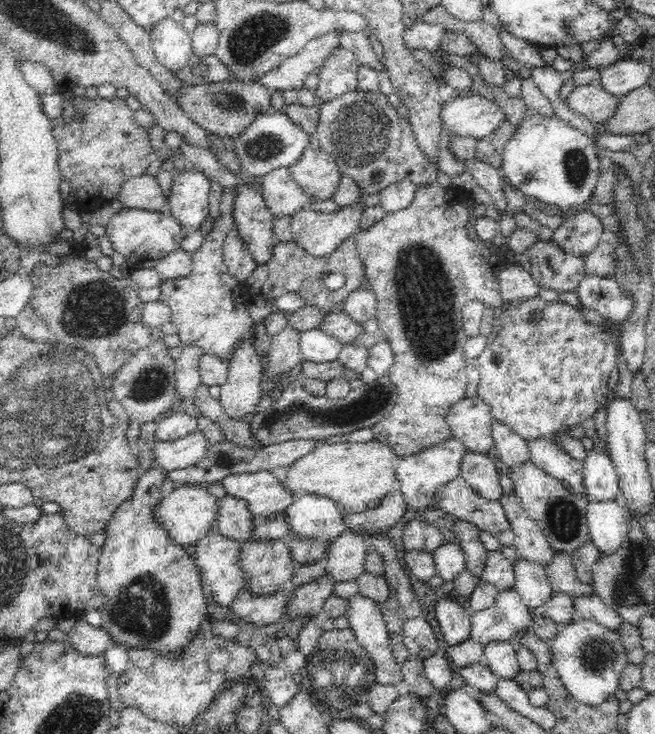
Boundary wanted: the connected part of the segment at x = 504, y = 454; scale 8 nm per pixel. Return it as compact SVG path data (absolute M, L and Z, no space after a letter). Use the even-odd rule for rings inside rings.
M491 420L494 440L493 456L502 467L511 467L529 459L529 446L526 439L519 436L507 424Z

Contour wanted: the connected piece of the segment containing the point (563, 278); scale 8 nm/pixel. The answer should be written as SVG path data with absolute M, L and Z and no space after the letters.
M536 240L527 251L515 253L513 264L527 270L540 289L572 292L583 280L585 262L552 241Z

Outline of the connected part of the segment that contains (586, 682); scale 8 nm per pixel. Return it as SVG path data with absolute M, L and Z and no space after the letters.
M579 618L571 624L561 626L548 645L560 680L577 702L590 707L600 706L608 698L614 697L616 690L620 689L620 676L624 674L624 668L630 661L628 650L622 645L615 631Z

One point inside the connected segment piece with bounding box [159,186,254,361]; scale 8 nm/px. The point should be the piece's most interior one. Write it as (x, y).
(209, 309)

